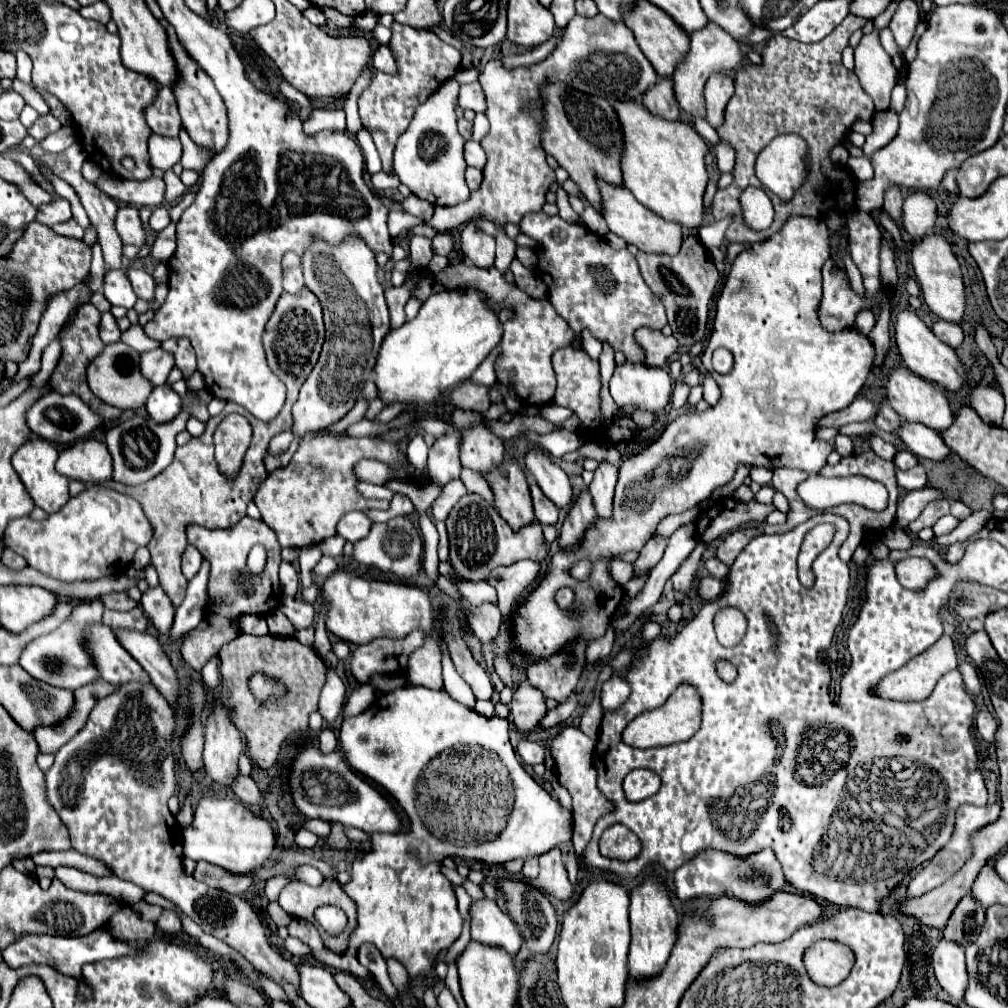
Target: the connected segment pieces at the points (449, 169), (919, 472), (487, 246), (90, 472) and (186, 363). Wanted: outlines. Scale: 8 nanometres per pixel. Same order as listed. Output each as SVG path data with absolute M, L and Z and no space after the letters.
M448 82L440 86L414 114L410 126L400 134L394 150L394 170L402 184L410 188L422 200L428 200L436 206L454 206L468 200L470 190L464 180L466 160L464 144L466 140L456 130L456 104L458 84Z
M918 462L916 468L910 468L910 470L896 470L896 478L898 478L898 486L906 488L906 490L918 490L918 488L924 488L926 486L926 470L924 466Z
M468 222L460 232L460 248L468 260L480 268L494 266L496 240L482 232L474 222Z
M78 440L60 452L56 470L70 480L84 484L102 484L112 478L112 458L106 444L98 440Z
M170 338L170 340L162 342L160 346L174 356L174 362L182 370L184 378L188 378L196 370L194 348L192 348L192 344L186 338Z

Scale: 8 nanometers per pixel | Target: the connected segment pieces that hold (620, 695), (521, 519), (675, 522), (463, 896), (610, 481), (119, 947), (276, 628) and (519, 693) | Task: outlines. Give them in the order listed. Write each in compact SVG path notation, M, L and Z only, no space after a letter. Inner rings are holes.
M614 674L600 688L600 706L602 706L602 712L614 712L616 708L620 708L620 704L624 704L624 700L628 700L628 696L630 696L628 682L622 680L620 674Z
M506 458L500 468L488 472L486 480L494 492L498 514L512 526L514 532L536 522L526 472L518 460Z
M690 508L690 510L686 510L684 514L666 516L666 518L658 524L658 528L656 528L656 532L654 532L654 534L662 536L662 538L670 538L670 534L672 534L680 524L684 524L684 522L692 520L692 518L694 518L694 516L698 516L698 514L700 514L700 510L698 510L698 508Z
M458 886L458 888L456 888L456 896L458 896L458 908L460 908L460 912L466 916L466 914L470 912L472 898L468 896L468 892L466 892L462 886Z
M600 464L598 470L594 472L594 480L590 484L590 496L598 518L612 518L612 498L616 478L618 468L614 464Z
M98 928L96 932L82 936L82 938L60 938L60 936L24 936L18 942L10 944L2 956L4 962L10 968L20 968L26 964L50 964L56 970L68 970L68 974L80 974L80 968L86 962L98 962L102 959L118 958L118 956L128 956L136 954L136 946L130 946L126 942L118 942L110 936L108 930Z
M276 610L266 617L268 628L270 628L270 634L274 636L294 636L294 628L292 628L291 622L280 611Z
M522 680L514 690L508 720L520 732L532 732L538 728L544 714L546 714L546 702L542 692L538 688L532 688L528 680Z

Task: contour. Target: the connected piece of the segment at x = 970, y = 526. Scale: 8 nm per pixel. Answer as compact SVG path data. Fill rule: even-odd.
M974 512L970 514L966 520L960 522L960 526L950 534L950 536L940 536L940 538L934 538L934 542L938 546L950 546L954 542L964 542L968 540L972 534L976 534L988 520L990 520L990 512Z

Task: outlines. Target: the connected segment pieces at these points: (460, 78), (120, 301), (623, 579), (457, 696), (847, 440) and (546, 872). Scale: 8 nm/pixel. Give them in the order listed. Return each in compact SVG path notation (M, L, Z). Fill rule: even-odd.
M476 68L469 70L458 70L458 72L450 79L455 79L460 85L477 81L479 71Z
M112 270L112 272L104 274L102 294L112 306L132 308L136 302L136 294L134 294L134 290L122 270Z
M612 560L608 564L608 572L610 572L612 580L616 580L616 584L624 586L632 578L632 564L622 562L622 560Z
M442 652L442 668L444 668L444 690L460 704L474 708L476 704L476 696L472 692L472 688L458 676L458 672L452 666L452 660L448 658L446 652Z
M838 434L835 438L834 449L841 457L852 455L854 452L854 445L850 437Z
M558 848L540 856L538 886L558 900L568 900L572 896L572 884L566 876L566 868L562 864L562 852Z

